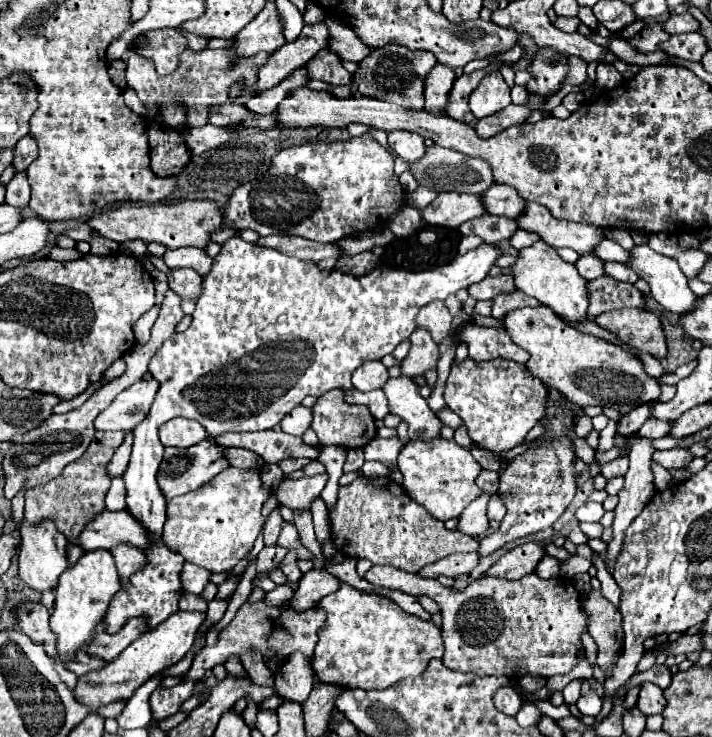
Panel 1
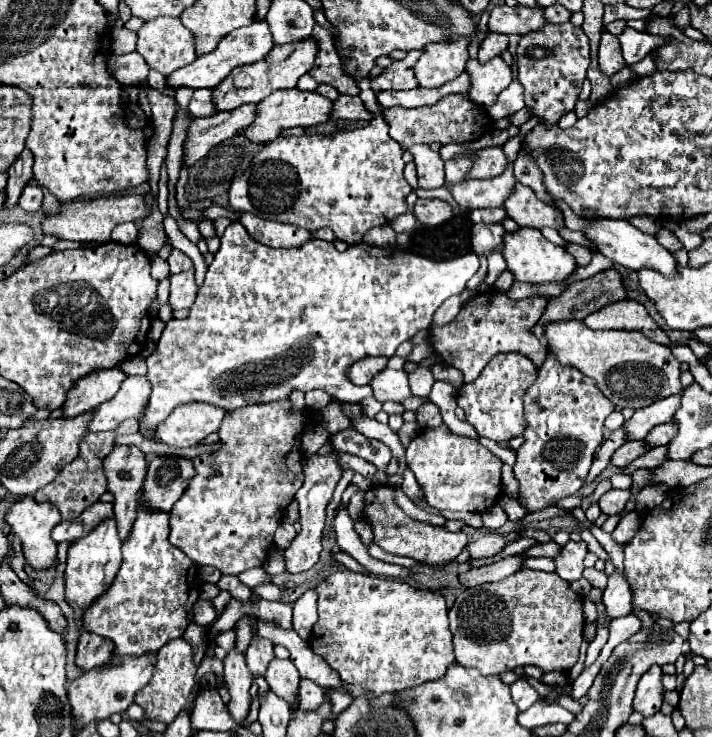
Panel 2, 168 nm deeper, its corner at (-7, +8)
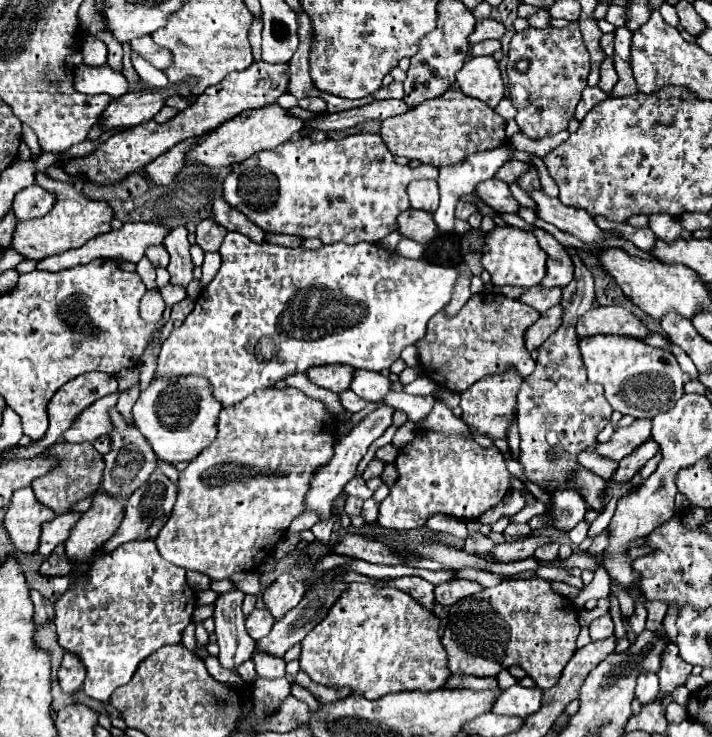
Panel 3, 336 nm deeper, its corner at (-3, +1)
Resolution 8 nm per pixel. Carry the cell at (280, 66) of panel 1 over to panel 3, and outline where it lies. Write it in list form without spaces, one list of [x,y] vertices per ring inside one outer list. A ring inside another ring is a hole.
[[[265,61],[253,63],[249,69],[231,73],[219,85],[209,87],[203,95],[197,97],[197,101],[191,107],[187,107],[187,111],[181,111],[167,123],[157,123],[153,119],[143,121],[127,131],[119,131],[111,135],[107,141],[99,143],[93,153],[85,157],[73,157],[71,161],[67,161],[67,173],[79,175],[79,171],[83,171],[83,175],[87,175],[87,179],[91,179],[95,185],[103,185],[103,179],[107,179],[107,185],[115,185],[129,173],[143,169],[147,163],[151,163],[151,159],[157,159],[159,155],[167,153],[173,145],[181,143],[183,139],[201,137],[203,133],[213,131],[221,123],[233,119],[241,111],[259,109],[275,103],[275,99],[287,91],[287,79],[289,79],[287,63],[277,63],[277,65]]]

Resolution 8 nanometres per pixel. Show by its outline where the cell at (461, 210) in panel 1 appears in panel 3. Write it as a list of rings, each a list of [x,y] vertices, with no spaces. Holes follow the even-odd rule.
[[[407,209],[397,217],[397,229],[403,237],[415,241],[415,243],[429,243],[435,237],[437,225],[433,221],[433,215],[417,209]]]

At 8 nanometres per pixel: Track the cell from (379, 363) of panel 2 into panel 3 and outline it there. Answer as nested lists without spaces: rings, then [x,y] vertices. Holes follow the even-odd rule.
[[[311,367],[311,371],[307,371],[307,377],[323,389],[341,393],[349,389],[353,371],[353,367]]]

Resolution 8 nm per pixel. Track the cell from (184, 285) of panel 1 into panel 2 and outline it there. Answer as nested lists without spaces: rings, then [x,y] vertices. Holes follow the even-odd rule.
[[[179,250],[171,252],[171,256],[169,256],[167,262],[171,266],[171,274],[179,274],[179,272],[185,272],[185,270],[191,270],[193,268],[193,260],[187,254],[179,252]]]

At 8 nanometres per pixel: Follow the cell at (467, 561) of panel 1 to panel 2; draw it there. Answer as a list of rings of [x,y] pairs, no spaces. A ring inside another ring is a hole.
[[[495,532],[495,534],[487,534],[487,536],[467,544],[467,550],[471,554],[471,560],[479,560],[479,558],[497,556],[505,546],[507,546],[507,538]]]

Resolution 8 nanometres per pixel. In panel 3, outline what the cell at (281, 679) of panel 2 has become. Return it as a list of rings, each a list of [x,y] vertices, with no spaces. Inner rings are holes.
[[[255,649],[255,655],[251,659],[255,663],[257,675],[263,677],[263,679],[277,679],[277,677],[285,675],[285,661],[283,661],[283,657],[267,655],[265,651]]]

